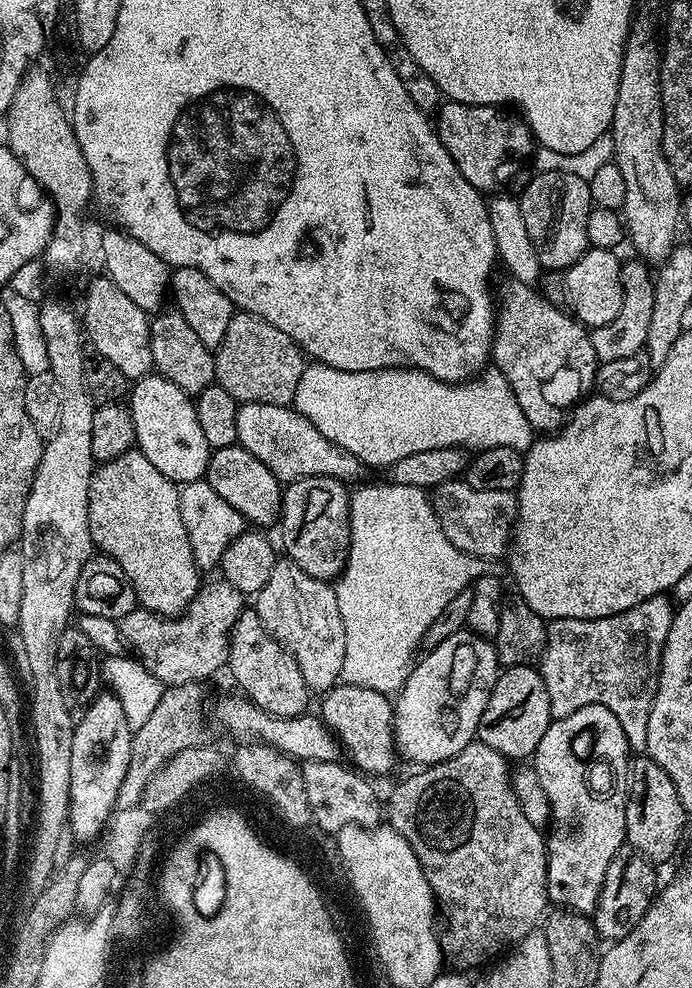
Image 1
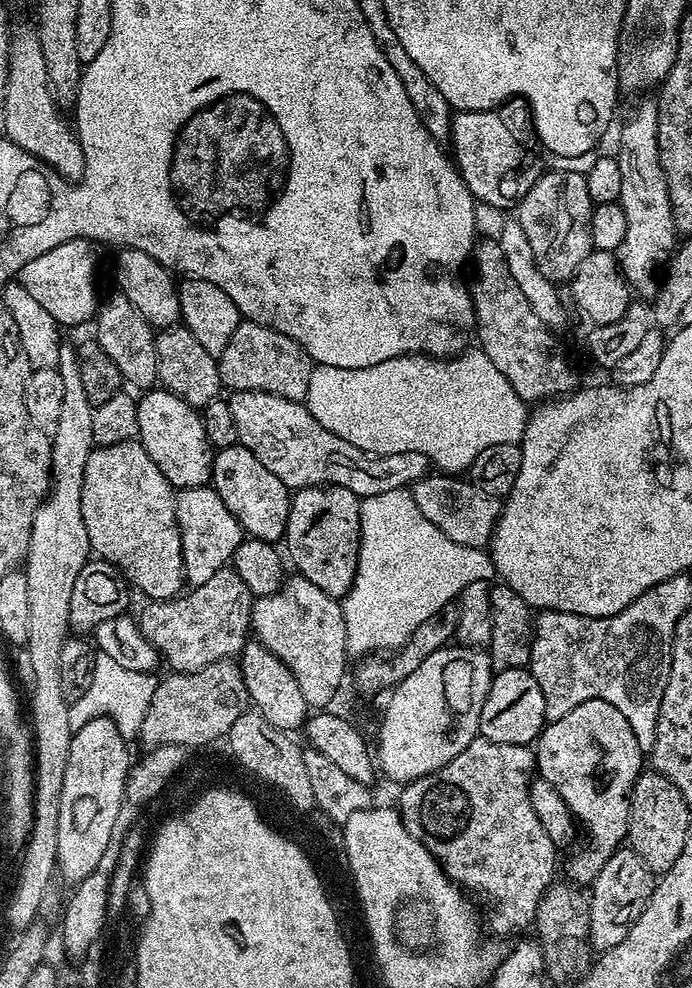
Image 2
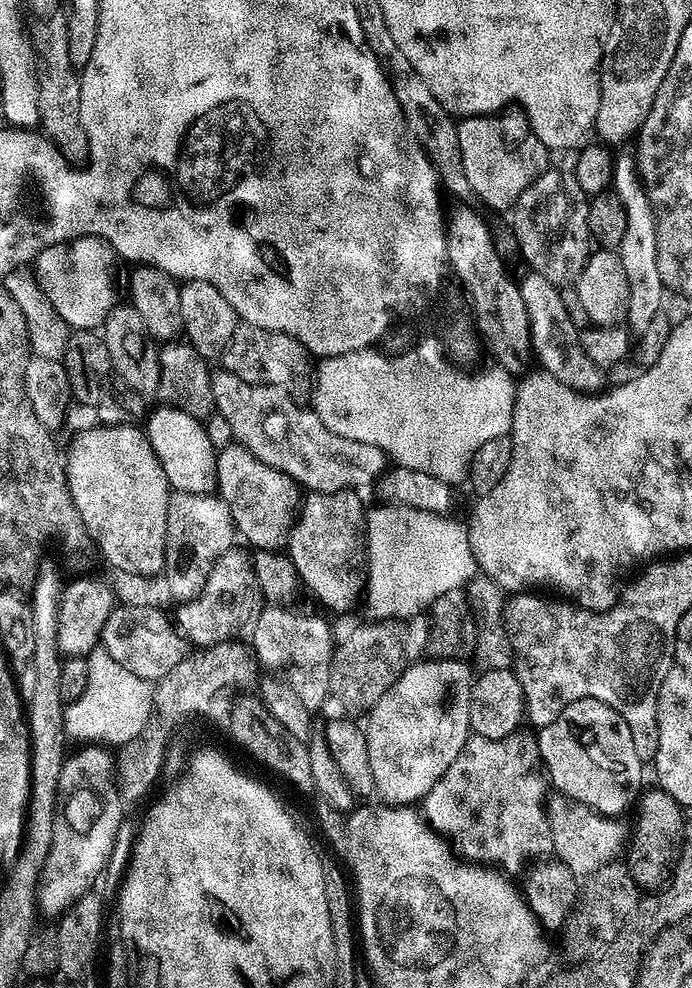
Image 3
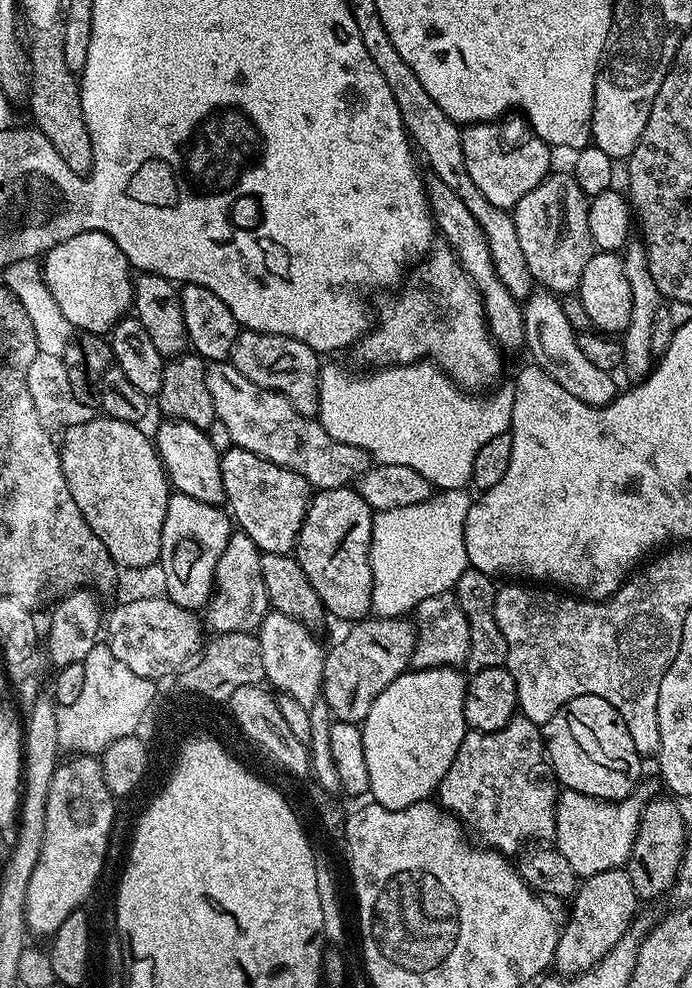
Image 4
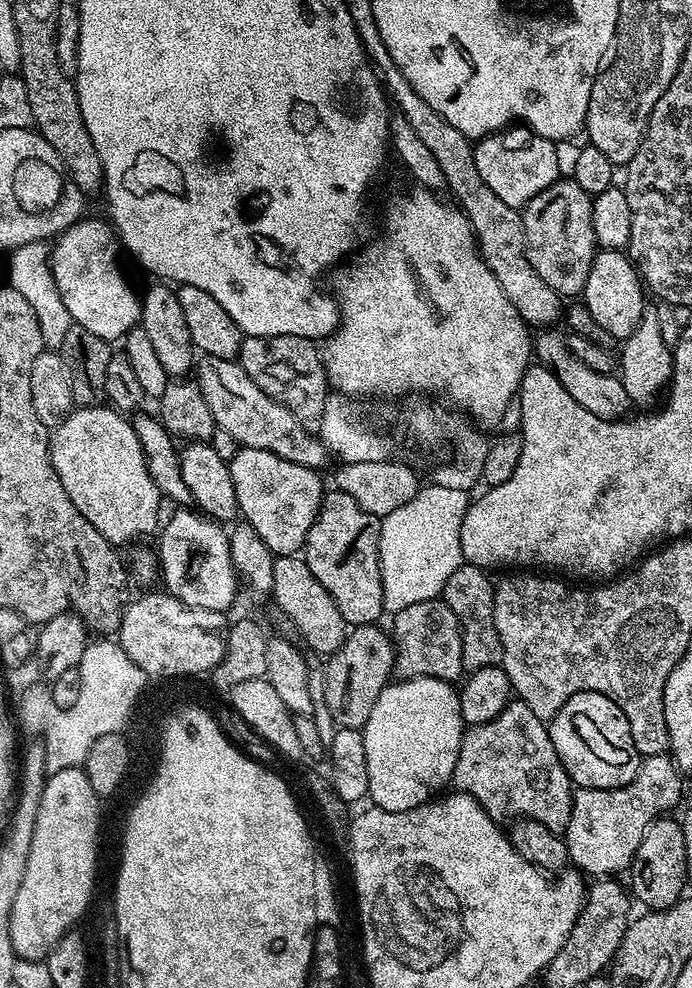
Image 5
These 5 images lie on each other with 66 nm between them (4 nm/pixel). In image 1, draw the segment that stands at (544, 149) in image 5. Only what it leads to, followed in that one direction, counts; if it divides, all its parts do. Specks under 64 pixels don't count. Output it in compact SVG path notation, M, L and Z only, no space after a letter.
M448 100L439 105L434 116L435 130L446 146L450 158L454 158L458 170L462 170L462 178L466 178L466 182L470 182L470 186L474 186L482 194L492 194L503 189L500 187L510 183L519 174L524 159L527 156L529 159L534 152L534 137L528 131L528 125L519 115L511 116L508 112L511 111L490 104L463 104L457 100Z

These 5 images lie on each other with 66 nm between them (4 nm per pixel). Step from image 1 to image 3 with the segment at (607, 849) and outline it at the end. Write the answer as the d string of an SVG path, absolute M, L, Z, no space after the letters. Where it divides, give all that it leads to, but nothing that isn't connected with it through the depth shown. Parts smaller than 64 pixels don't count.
M594 698L570 702L550 726L539 729L538 739L544 771L559 795L574 798L605 818L620 818L637 803L646 764L638 758L626 718L606 702Z

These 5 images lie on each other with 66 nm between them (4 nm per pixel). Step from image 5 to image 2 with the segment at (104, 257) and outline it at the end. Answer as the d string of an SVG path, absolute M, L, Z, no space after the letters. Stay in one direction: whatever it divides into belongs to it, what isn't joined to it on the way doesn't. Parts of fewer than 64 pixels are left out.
M72 239L60 243L46 254L39 255L35 260L28 262L20 271L19 283L33 295L36 302L41 303L56 323L60 326L78 326L88 323L95 317L100 297L96 292L96 256L95 247L91 241Z

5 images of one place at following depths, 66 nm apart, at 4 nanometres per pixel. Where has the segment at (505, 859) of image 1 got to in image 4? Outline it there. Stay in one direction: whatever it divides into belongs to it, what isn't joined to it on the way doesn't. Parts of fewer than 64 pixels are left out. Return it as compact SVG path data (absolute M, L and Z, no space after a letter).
M517 714L502 730L465 731L462 746L440 783L438 804L476 835L481 845L513 854L529 842L548 842L555 837L557 795L558 781L548 763L541 725Z

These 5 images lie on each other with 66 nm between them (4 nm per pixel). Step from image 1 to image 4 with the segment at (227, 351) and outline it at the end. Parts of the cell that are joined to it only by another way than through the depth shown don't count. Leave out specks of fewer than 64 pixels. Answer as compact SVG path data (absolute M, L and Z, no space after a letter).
M240 330L236 333L230 362L258 387L283 394L303 416L315 417L319 413L322 360L310 346L289 336Z

